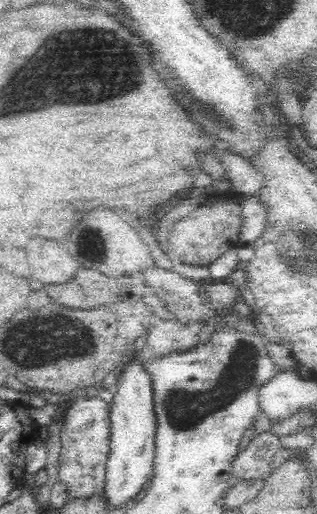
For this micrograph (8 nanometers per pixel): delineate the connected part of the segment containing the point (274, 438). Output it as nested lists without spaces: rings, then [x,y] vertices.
[[[274,432],[254,433],[246,449],[234,455],[231,477],[249,480],[267,476],[271,472],[272,457],[280,449],[280,437]]]

